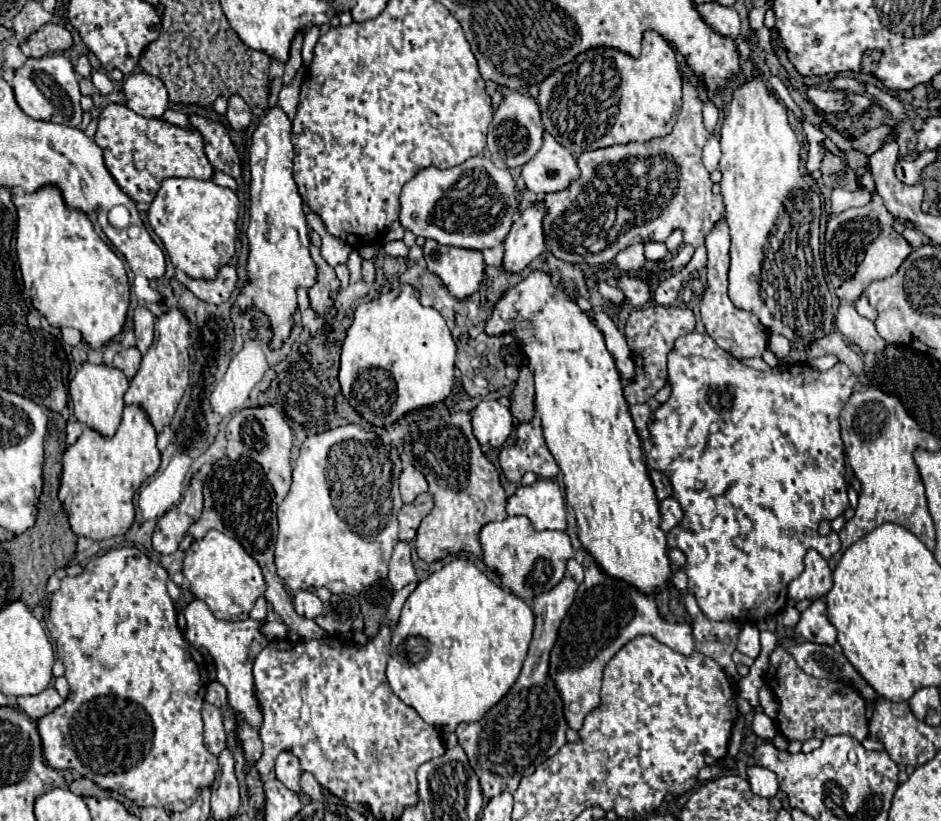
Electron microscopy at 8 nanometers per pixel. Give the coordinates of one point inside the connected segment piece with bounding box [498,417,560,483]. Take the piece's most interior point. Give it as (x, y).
(529, 453)

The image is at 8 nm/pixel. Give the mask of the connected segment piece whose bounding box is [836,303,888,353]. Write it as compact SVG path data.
M840 303L838 315L836 315L836 327L838 331L850 339L852 343L856 343L864 353L872 351L872 353L880 353L884 351L884 347L888 345L876 331L874 323L862 315L858 315L856 307L850 303Z

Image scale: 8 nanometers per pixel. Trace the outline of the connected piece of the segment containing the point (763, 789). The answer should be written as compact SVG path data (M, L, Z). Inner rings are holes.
M758 765L748 767L748 781L752 785L752 791L760 797L770 799L778 791L778 777L766 767L758 767Z

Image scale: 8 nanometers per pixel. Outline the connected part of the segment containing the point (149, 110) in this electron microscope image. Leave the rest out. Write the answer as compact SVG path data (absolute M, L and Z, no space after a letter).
M132 73L124 79L122 87L126 95L126 105L144 117L162 117L168 109L168 93L162 79L148 73Z

